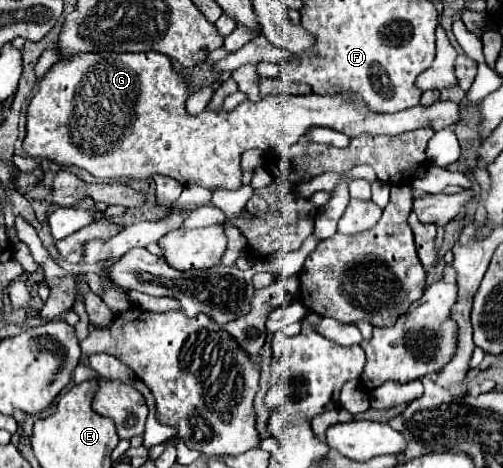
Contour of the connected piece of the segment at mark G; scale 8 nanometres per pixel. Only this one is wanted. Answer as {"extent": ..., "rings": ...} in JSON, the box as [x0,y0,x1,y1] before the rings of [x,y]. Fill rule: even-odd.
{"extent":[23,53,459,191],"rings":[[[83,53],[83,55],[75,55],[73,59],[69,61],[59,61],[53,65],[53,69],[43,77],[43,81],[39,83],[39,89],[35,93],[35,97],[31,99],[31,105],[27,109],[27,137],[23,141],[23,147],[25,147],[25,153],[29,157],[35,157],[35,159],[47,159],[47,161],[55,161],[57,165],[75,165],[75,167],[81,167],[85,171],[89,171],[93,177],[97,179],[139,179],[139,177],[153,177],[153,175],[169,175],[173,179],[177,179],[181,185],[189,187],[189,185],[199,185],[199,187],[205,187],[209,191],[219,191],[219,189],[227,189],[227,191],[235,191],[239,189],[243,183],[241,183],[241,153],[247,151],[247,149],[263,149],[263,151],[269,151],[277,145],[277,139],[283,139],[283,131],[285,131],[285,143],[287,145],[293,145],[299,141],[299,137],[309,129],[309,127],[329,127],[329,129],[335,129],[335,131],[341,131],[349,137],[357,137],[361,133],[373,133],[373,135],[399,135],[403,131],[413,131],[413,129],[419,129],[419,127],[433,127],[435,131],[439,129],[445,129],[445,127],[451,127],[453,123],[459,121],[459,107],[451,101],[437,101],[429,107],[411,107],[411,109],[405,109],[405,111],[399,111],[399,113],[391,113],[391,115],[383,115],[383,113],[371,113],[367,111],[367,107],[361,103],[361,99],[355,99],[355,101],[349,101],[349,99],[343,99],[343,97],[323,97],[323,95],[301,95],[301,97],[289,97],[289,95],[271,95],[271,97],[263,97],[261,101],[253,103],[253,101],[245,101],[241,103],[235,111],[231,113],[225,113],[225,111],[203,111],[201,115],[193,117],[185,111],[185,99],[187,99],[187,85],[181,81],[181,75],[173,71],[171,67],[171,59],[167,55],[161,55],[161,53]]]}

